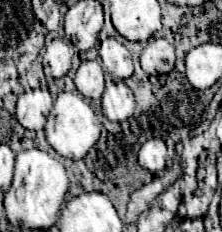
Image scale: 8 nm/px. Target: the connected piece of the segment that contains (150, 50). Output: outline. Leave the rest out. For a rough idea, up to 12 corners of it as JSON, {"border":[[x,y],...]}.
{"border":[[151,39],[141,53],[141,67],[151,75],[171,73],[173,45]]}

